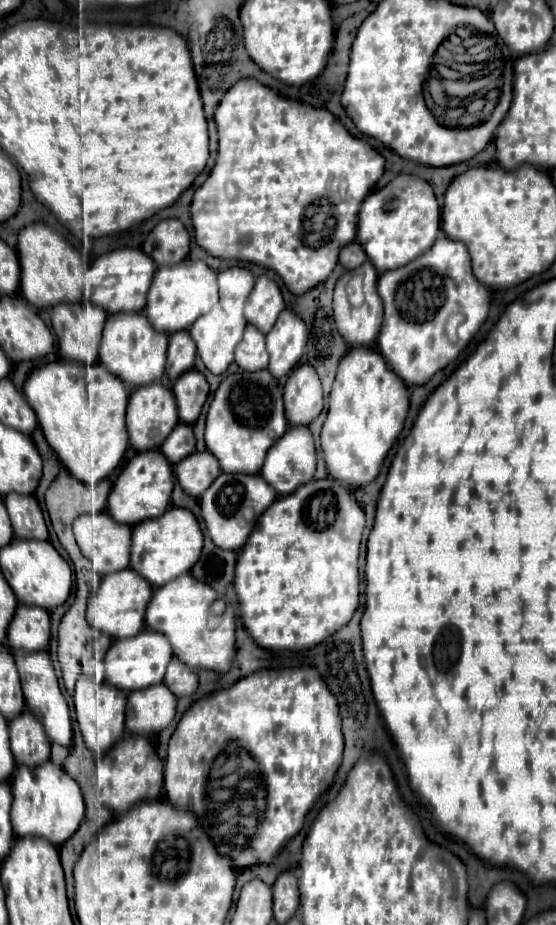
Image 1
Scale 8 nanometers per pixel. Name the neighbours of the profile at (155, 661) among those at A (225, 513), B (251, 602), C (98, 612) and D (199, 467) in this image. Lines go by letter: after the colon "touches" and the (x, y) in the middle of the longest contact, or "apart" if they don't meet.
A: apart
B: apart
C: touches (128, 638)
D: apart

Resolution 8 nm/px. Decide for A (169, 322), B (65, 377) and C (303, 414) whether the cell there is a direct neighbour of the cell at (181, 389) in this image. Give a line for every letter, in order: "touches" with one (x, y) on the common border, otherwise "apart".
A: apart
B: apart
C: apart

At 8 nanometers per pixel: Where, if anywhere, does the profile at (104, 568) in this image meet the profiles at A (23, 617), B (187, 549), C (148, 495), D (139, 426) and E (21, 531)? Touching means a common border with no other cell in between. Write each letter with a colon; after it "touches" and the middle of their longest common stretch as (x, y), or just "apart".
A: apart
B: touches (130, 546)
C: touches (115, 520)
D: apart
E: apart

